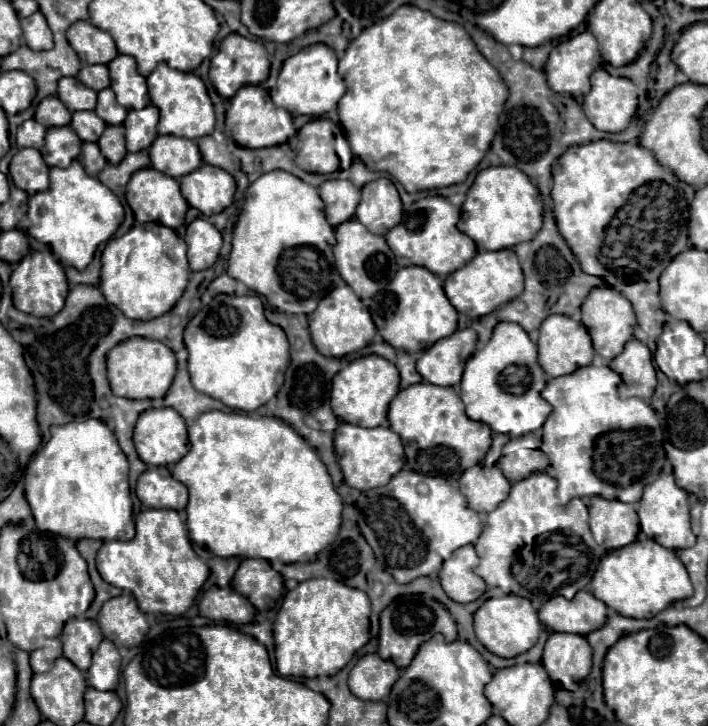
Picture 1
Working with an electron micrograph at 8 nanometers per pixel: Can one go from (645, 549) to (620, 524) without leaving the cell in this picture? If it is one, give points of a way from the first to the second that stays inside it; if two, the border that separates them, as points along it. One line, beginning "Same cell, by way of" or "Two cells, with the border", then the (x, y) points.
Two cells, with the border (605, 552), (613, 551), (617, 548), (624, 548), (625, 546), (628, 546), (629, 544), (635, 542), (635, 540), (638, 538), (638, 535), (641, 534)

